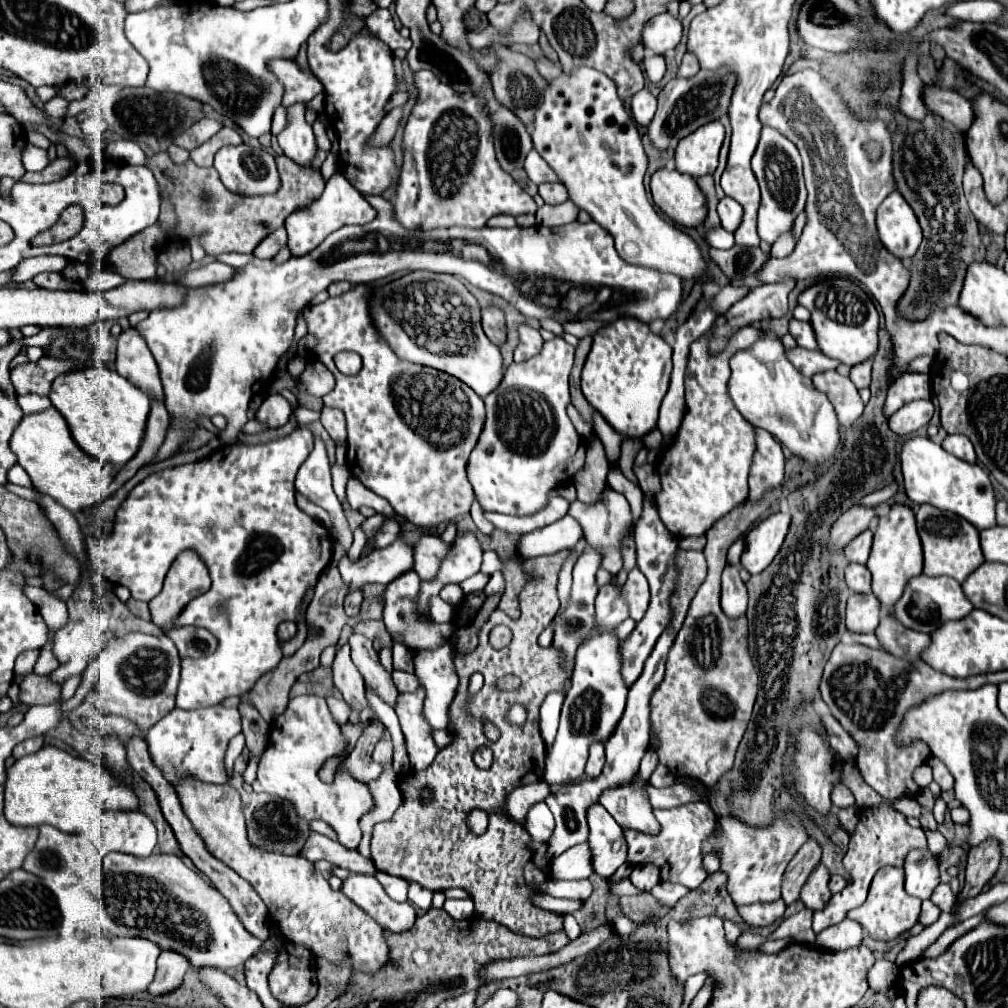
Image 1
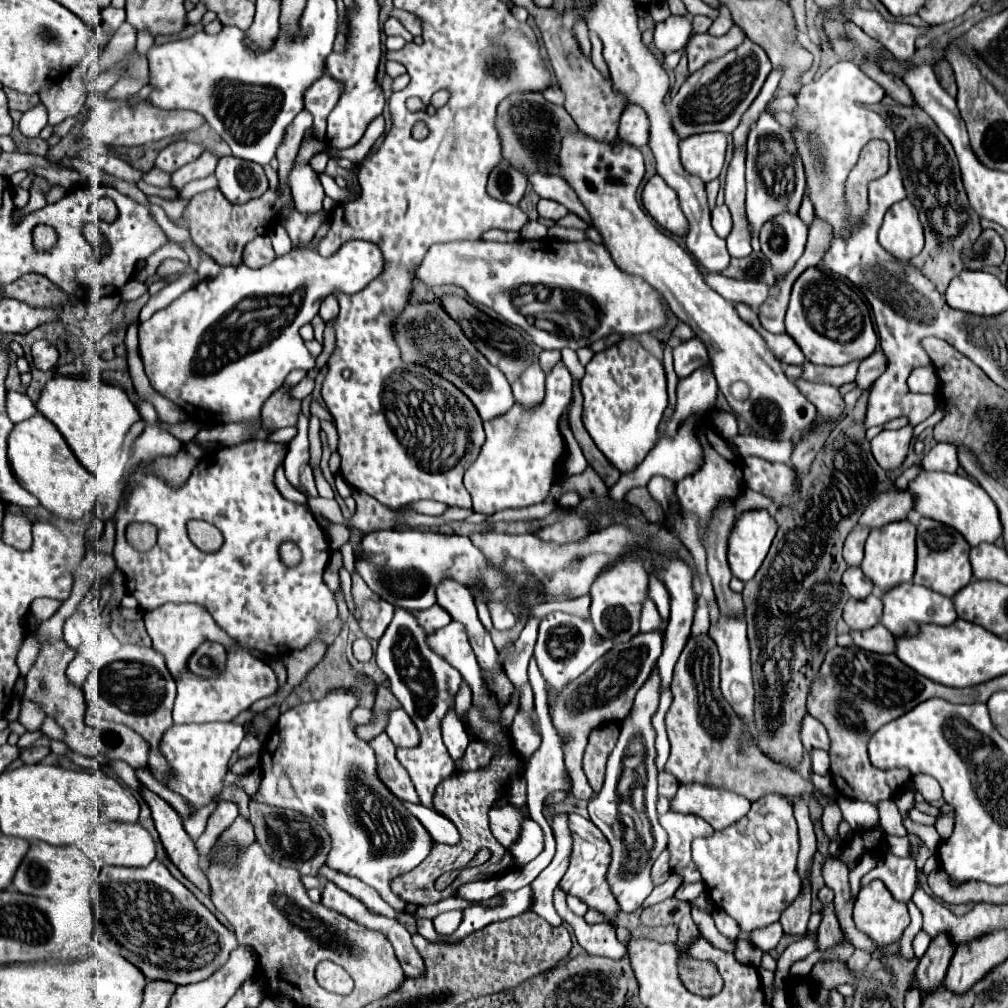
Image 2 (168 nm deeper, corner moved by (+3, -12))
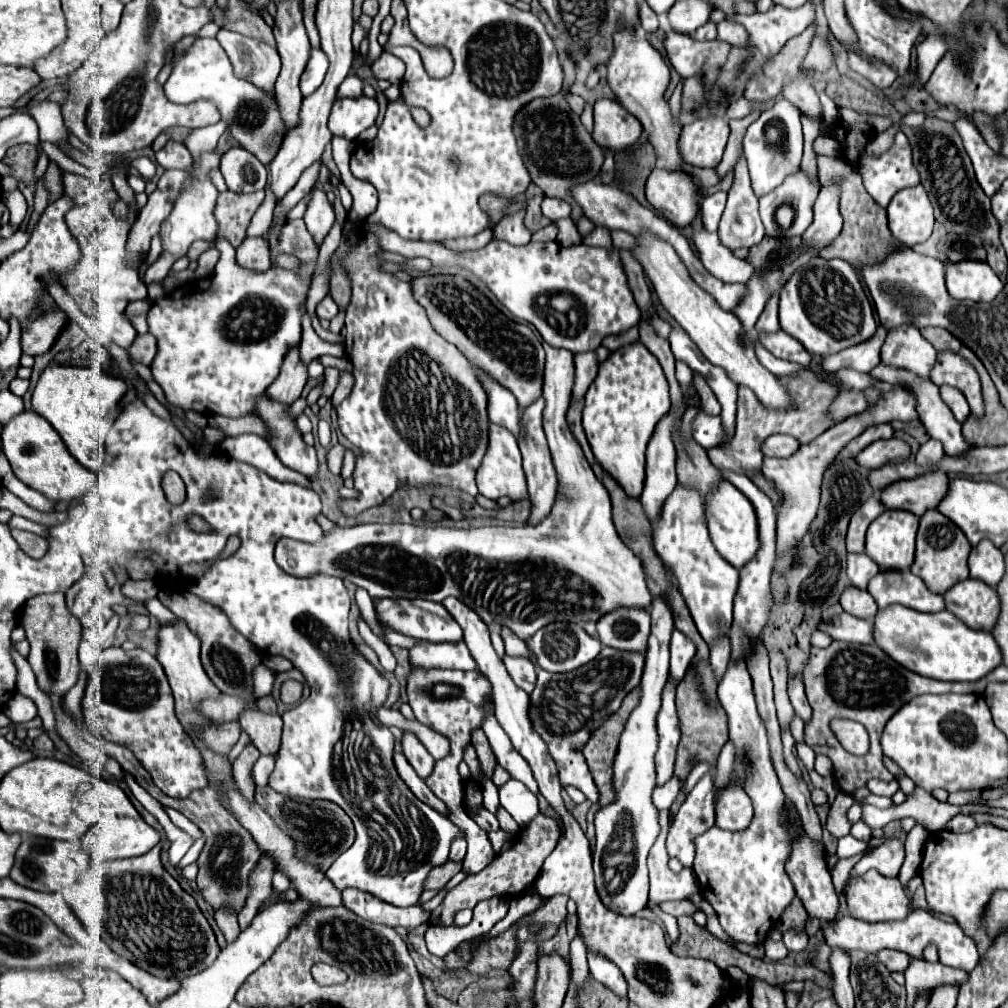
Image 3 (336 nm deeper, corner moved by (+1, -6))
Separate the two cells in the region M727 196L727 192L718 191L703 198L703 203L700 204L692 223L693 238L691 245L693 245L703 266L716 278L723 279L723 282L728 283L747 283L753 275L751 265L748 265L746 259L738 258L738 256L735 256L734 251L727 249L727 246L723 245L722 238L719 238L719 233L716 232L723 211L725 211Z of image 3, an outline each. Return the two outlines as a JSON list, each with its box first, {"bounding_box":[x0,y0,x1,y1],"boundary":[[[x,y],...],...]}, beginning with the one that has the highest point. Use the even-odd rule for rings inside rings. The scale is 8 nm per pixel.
[{"bounding_box":[699,191,727,232],"boundary":[[[718,191],[703,198],[699,208],[702,211],[702,221],[706,230],[712,232],[718,230],[723,211],[725,211],[727,196],[727,192]]]},{"bounding_box":[691,208,752,283],"boundary":[[[699,208],[692,223],[693,238],[691,245],[699,256],[703,266],[728,283],[747,283],[751,279],[752,267],[746,259],[735,256],[734,251],[723,245],[719,233],[705,229],[702,221],[702,211]]]}]

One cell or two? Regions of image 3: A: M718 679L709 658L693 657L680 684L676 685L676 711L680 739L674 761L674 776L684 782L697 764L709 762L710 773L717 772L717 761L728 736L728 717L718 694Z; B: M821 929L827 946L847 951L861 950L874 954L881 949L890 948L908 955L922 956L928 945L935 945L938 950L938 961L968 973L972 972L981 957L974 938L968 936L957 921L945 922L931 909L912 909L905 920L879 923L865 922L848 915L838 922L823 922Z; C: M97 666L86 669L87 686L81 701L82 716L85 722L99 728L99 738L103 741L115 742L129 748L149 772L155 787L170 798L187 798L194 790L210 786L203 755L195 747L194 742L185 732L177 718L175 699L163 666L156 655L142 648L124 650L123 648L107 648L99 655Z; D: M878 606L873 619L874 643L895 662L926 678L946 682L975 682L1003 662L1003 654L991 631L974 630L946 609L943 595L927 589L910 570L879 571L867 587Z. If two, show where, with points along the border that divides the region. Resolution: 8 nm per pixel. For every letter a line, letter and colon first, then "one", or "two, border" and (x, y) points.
A: one
B: one
C: one
D: two, border (945, 609), (926, 612), (900, 604), (893, 604), (878, 610)

